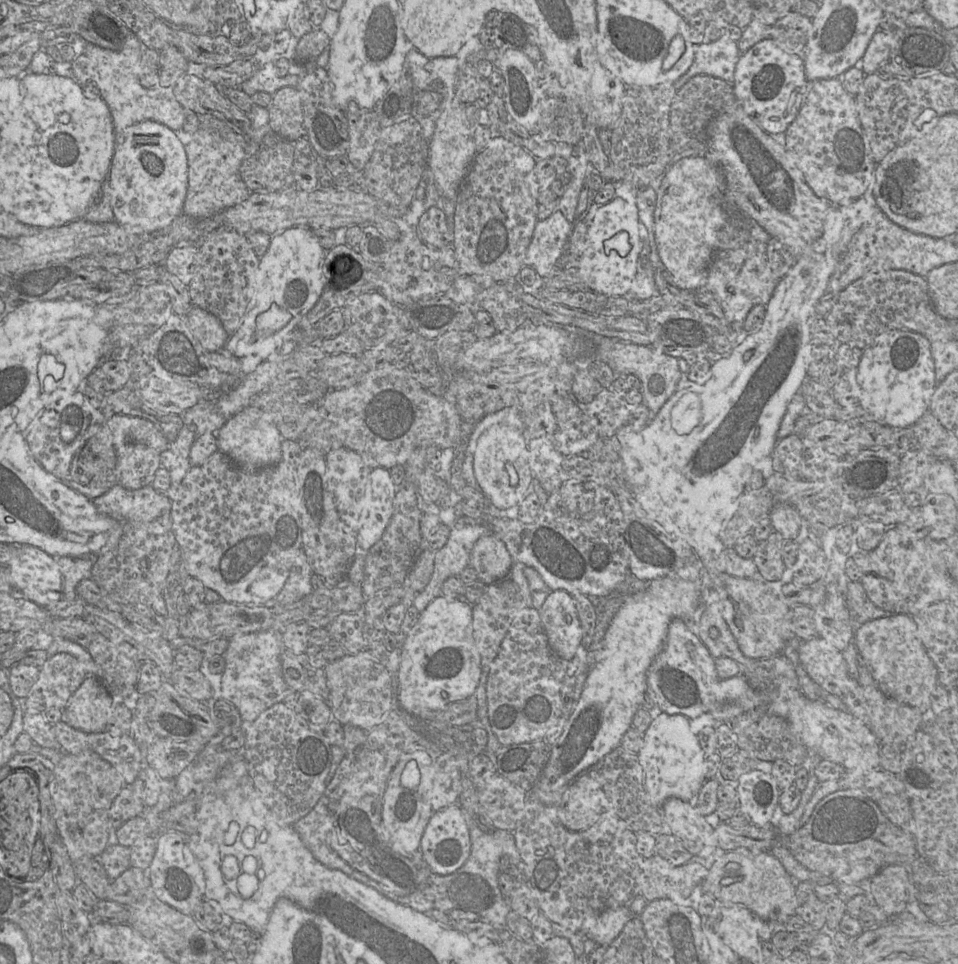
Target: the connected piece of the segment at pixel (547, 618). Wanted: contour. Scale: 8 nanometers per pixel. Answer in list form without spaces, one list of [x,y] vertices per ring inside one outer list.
[[[562,589],[548,591],[539,613],[550,648],[560,658],[571,660],[581,643],[581,623],[573,596]]]

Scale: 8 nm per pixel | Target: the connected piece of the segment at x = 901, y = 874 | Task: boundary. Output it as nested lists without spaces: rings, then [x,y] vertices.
[[[894,864],[882,868],[870,879],[868,895],[887,916],[906,910],[908,867]]]

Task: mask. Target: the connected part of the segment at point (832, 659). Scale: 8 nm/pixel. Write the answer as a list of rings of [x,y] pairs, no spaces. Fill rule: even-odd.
[[[820,637],[802,641],[799,659],[808,676],[824,691],[841,697],[851,678],[842,653]]]

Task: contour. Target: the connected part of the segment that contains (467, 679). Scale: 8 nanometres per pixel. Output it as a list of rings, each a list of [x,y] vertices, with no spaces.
[[[440,595],[433,599],[428,606],[420,613],[418,620],[411,631],[407,634],[401,653],[398,671],[395,675],[395,697],[396,702],[401,709],[410,713],[411,715],[420,718],[421,720],[441,720],[441,712],[446,709],[451,703],[465,700],[472,696],[477,688],[482,669],[480,664],[480,655],[473,639],[473,610],[472,606],[467,602],[459,601],[458,599],[448,599]]]

